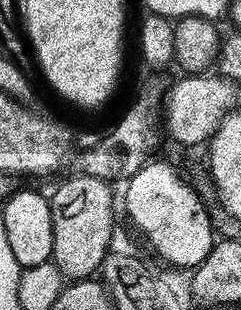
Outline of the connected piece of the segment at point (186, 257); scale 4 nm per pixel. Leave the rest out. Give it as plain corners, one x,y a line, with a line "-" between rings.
149,160
140,171
127,180
124,190
124,210
136,230
152,245
152,250
172,266
195,268
203,264
214,245
212,221
198,200
196,191
176,175
168,162

